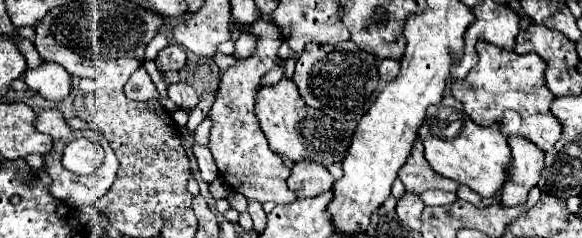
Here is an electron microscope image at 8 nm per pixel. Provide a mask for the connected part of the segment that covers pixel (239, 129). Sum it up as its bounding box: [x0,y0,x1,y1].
[209,20,297,204]

